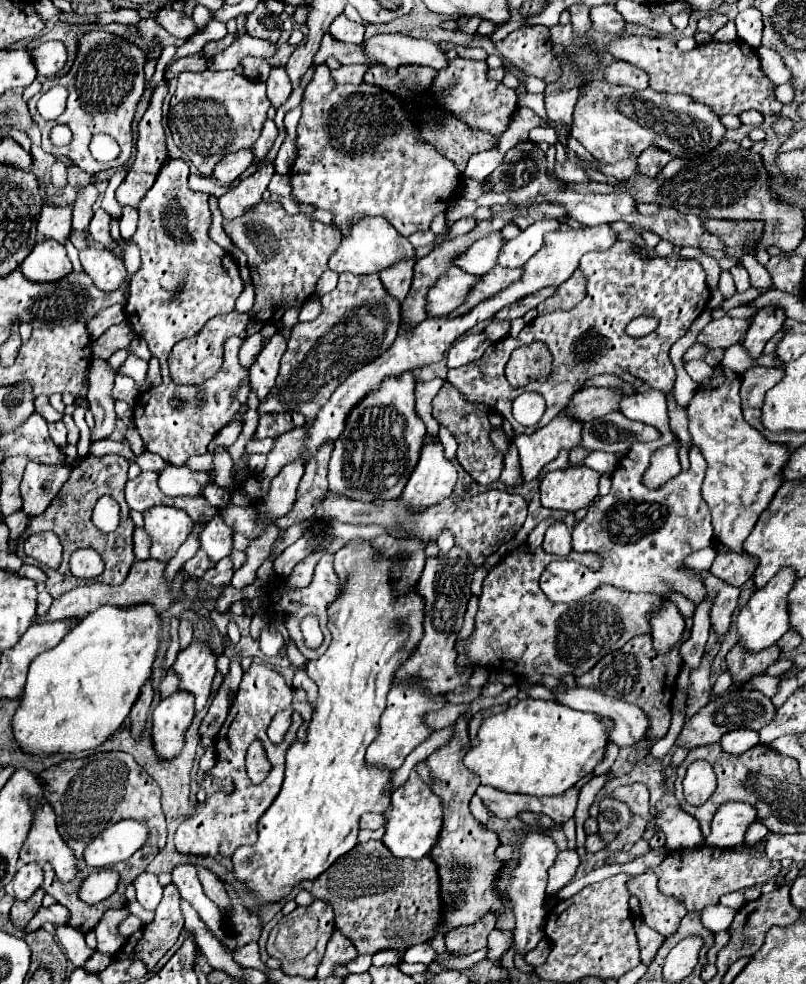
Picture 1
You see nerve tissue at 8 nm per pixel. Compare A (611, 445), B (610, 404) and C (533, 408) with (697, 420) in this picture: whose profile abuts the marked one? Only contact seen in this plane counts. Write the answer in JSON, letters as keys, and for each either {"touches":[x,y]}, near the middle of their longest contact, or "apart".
{"A":"apart","B":"apart","C":"apart"}

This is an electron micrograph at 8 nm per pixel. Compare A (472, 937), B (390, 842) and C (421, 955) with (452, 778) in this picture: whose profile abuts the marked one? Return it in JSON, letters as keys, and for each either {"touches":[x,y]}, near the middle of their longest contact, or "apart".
{"A":{"touches":[465,924]},"B":{"touches":[442,818]},"C":{"touches":[432,947]}}

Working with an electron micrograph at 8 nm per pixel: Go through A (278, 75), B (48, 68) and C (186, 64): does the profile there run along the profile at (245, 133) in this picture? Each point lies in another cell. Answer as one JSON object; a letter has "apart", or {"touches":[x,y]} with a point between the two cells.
{"A":{"touches":[267,94]},"B":"apart","C":{"touches":[191,72]}}

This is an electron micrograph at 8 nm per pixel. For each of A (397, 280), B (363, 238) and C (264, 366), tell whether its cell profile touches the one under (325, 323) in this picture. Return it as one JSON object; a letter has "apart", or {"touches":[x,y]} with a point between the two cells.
{"A":{"touches":[384,288]},"B":{"touches":[358,274]},"C":{"touches":[277,374]}}

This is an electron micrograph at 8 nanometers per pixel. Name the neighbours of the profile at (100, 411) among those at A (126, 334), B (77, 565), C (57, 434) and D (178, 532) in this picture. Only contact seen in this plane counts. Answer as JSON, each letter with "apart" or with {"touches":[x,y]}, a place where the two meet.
{"A":{"touches":[100,357]},"B":"apart","C":"apart","D":"apart"}

